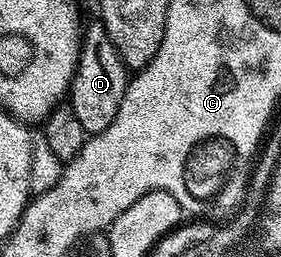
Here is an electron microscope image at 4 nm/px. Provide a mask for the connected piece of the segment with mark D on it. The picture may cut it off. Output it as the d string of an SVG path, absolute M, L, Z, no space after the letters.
M99 21L86 26L81 40L81 52L77 58L77 68L69 86L68 106L72 107L79 125L83 125L86 136L98 135L115 121L119 105L123 105L123 93L127 82L127 68L119 57L107 29Z

